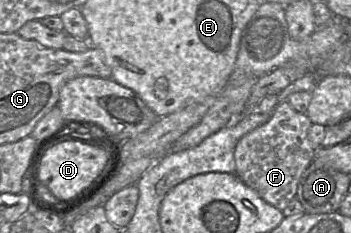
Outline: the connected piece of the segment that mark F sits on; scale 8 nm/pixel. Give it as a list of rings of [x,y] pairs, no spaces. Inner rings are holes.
[[[287,100],[280,101],[264,124],[244,135],[236,144],[235,174],[266,203],[280,211],[296,198],[299,180],[314,159],[317,149],[308,139],[311,125],[306,113],[295,111]]]

